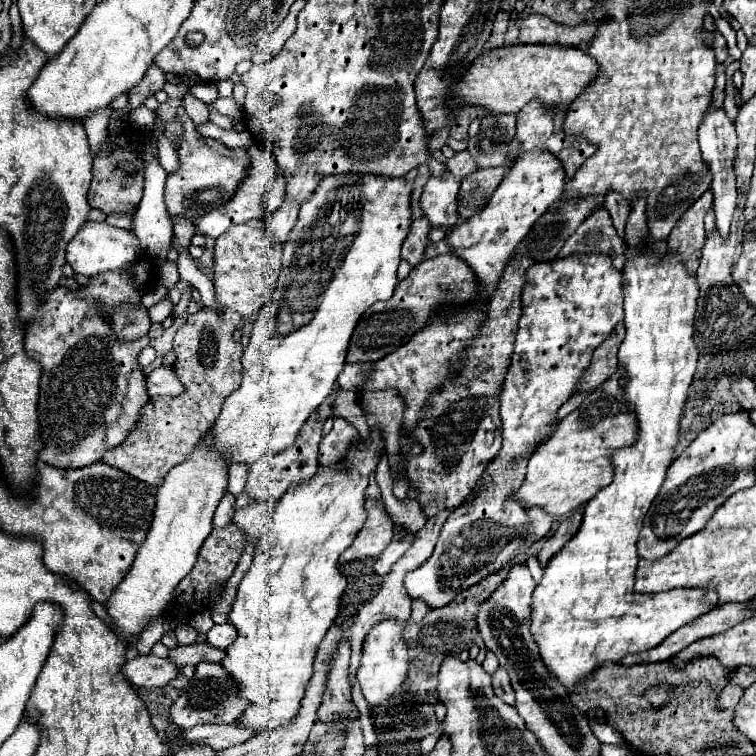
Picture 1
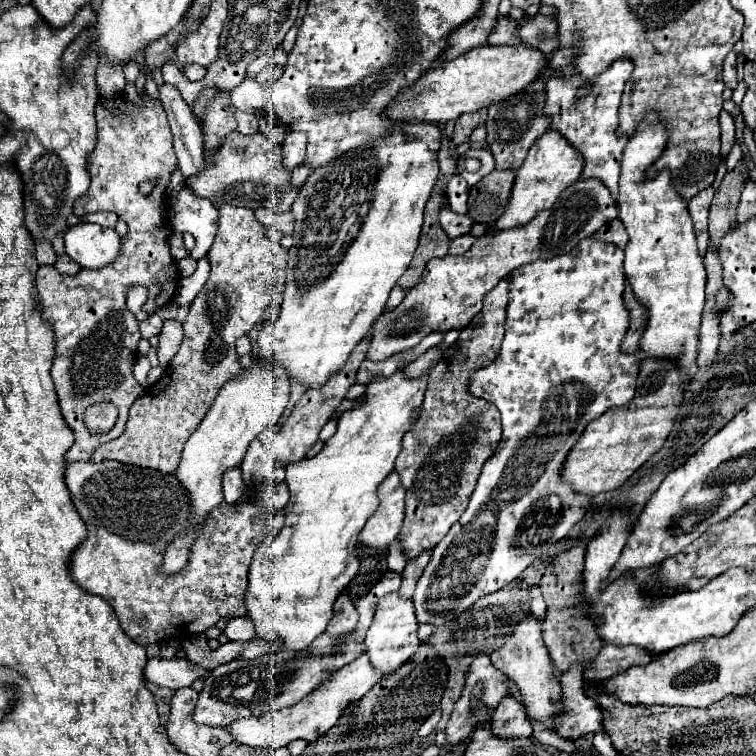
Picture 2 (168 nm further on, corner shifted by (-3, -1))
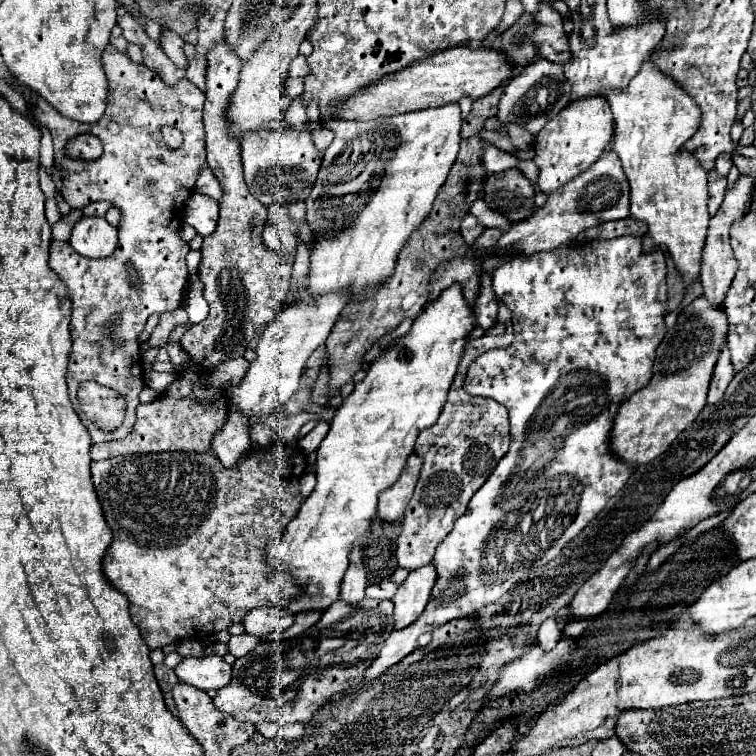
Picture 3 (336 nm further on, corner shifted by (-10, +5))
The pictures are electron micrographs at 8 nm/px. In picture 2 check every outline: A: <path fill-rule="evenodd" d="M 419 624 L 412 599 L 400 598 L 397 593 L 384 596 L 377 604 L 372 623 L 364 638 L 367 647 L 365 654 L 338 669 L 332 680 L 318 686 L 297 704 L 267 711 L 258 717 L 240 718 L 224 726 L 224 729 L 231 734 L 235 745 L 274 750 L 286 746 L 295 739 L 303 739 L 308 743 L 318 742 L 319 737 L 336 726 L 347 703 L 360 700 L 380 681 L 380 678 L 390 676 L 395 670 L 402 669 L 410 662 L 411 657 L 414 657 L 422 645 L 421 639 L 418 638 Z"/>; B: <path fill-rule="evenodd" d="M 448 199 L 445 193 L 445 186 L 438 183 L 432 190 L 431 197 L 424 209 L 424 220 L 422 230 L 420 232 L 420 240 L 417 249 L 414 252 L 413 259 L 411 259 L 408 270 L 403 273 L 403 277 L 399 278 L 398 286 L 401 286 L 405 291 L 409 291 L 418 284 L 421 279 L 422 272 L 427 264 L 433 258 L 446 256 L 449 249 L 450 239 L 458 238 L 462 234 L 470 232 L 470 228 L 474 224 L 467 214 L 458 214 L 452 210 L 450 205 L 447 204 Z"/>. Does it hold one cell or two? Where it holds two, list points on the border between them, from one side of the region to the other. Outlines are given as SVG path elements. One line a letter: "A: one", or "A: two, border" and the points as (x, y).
A: two, border (365, 653), (371, 668), (379, 678)
B: two, border (446, 204), (438, 210), (437, 219), (442, 230), (450, 238)

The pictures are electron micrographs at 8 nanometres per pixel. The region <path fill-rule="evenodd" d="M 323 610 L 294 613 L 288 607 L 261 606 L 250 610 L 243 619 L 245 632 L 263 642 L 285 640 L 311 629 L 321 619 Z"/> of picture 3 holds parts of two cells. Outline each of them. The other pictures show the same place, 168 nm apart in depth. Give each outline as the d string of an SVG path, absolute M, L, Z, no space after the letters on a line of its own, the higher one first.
M269 605L250 610L241 623L247 634L263 640L269 634L290 629L294 620L295 613L288 607Z
M305 610L304 612L295 613L294 624L292 624L290 629L285 630L284 632L269 634L268 636L265 636L265 639L262 641L285 640L303 634L303 632L311 629L318 623L322 614L323 610Z

